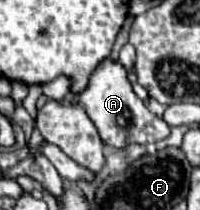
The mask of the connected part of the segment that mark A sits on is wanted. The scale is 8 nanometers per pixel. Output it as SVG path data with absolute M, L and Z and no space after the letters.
M104 59L96 67L94 75L90 77L88 89L82 91L82 93L72 93L70 80L64 75L56 78L52 83L42 85L42 89L44 89L44 95L48 99L78 101L86 109L86 113L92 119L92 123L96 125L96 129L98 129L100 139L104 141L104 145L110 145L110 147L116 147L116 149L126 149L128 145L132 145L138 139L138 135L148 125L152 125L152 121L158 119L154 113L150 113L146 109L144 101L136 97L136 93L132 91L132 85L128 83L126 73L128 71L120 63L114 63L110 59Z

